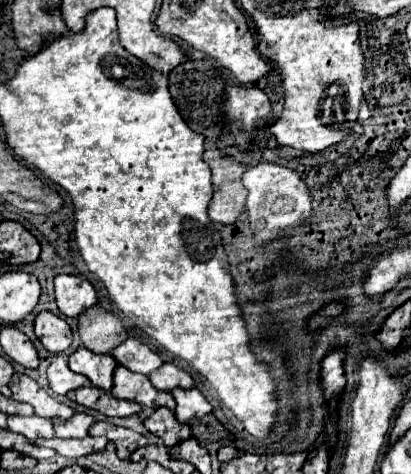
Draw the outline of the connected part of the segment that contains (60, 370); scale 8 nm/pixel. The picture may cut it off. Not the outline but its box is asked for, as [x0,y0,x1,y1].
[48,356,88,394]

